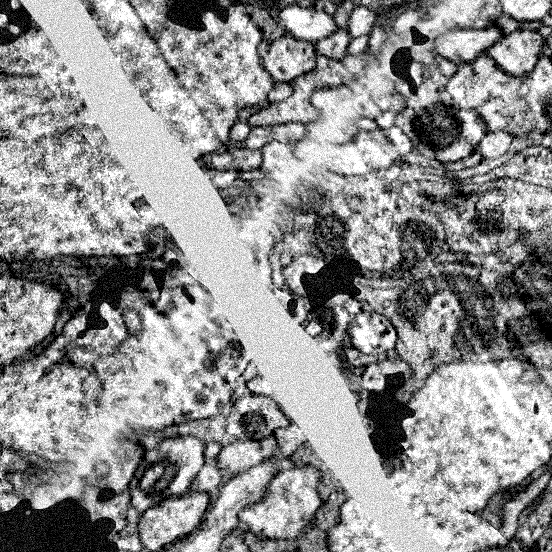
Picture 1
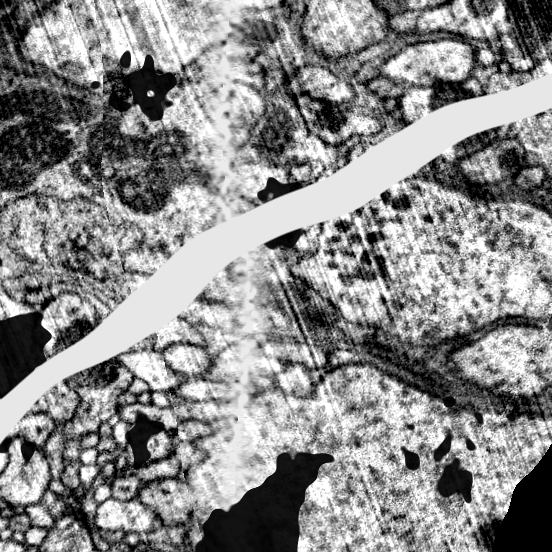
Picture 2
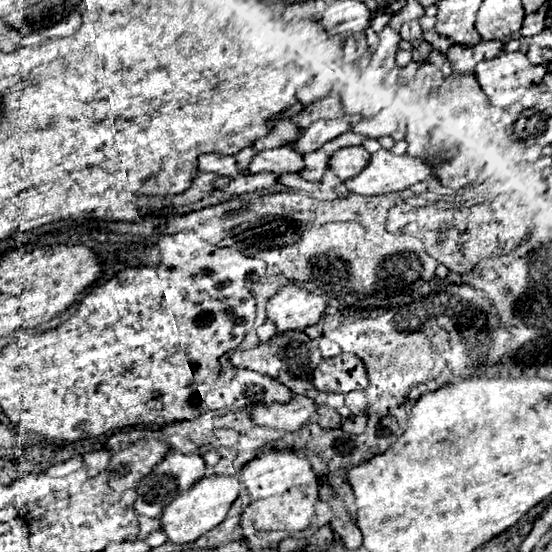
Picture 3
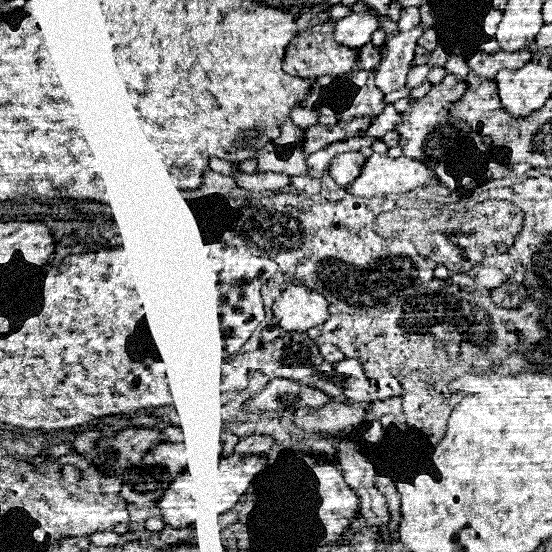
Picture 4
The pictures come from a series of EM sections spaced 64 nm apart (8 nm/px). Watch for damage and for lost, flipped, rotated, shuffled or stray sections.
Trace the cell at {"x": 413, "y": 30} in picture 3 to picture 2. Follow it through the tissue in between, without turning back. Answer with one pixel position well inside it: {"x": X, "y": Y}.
{"x": 69, "y": 476}

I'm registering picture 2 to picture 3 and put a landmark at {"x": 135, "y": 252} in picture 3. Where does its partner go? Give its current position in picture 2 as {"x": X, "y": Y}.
{"x": 407, "y": 356}

